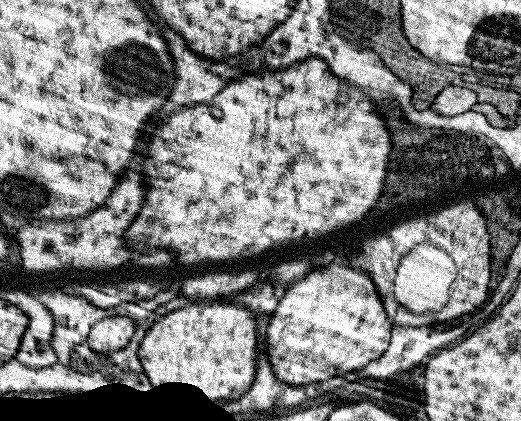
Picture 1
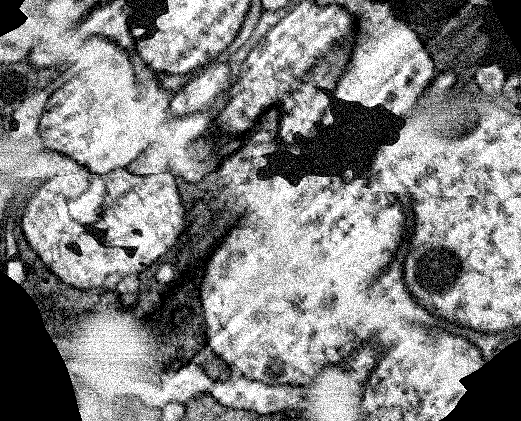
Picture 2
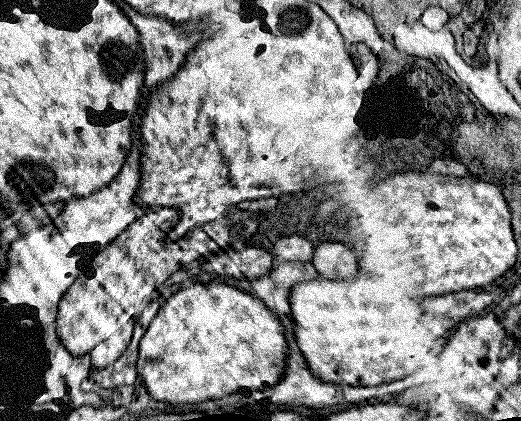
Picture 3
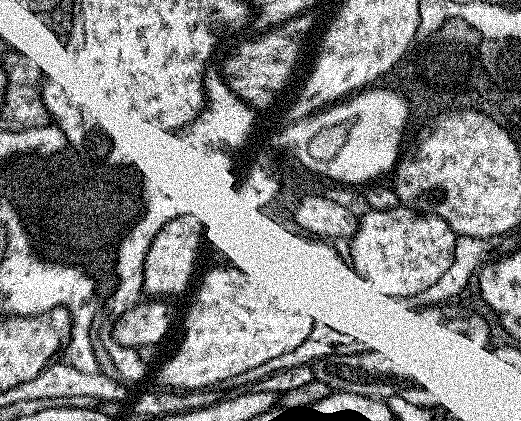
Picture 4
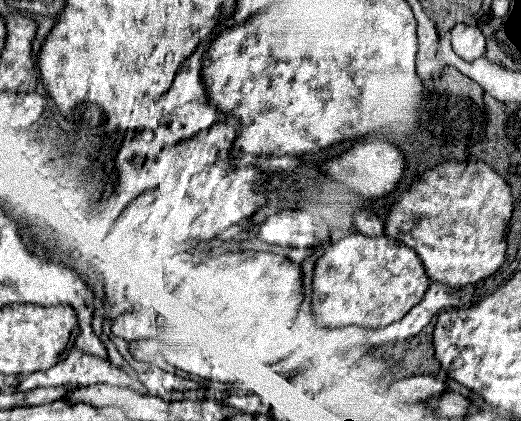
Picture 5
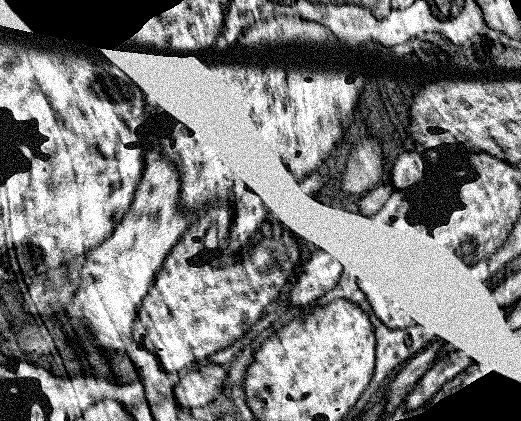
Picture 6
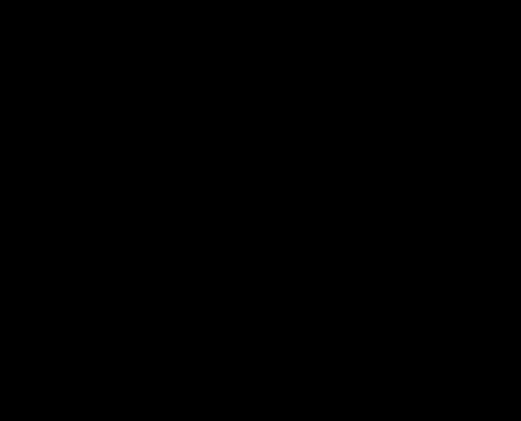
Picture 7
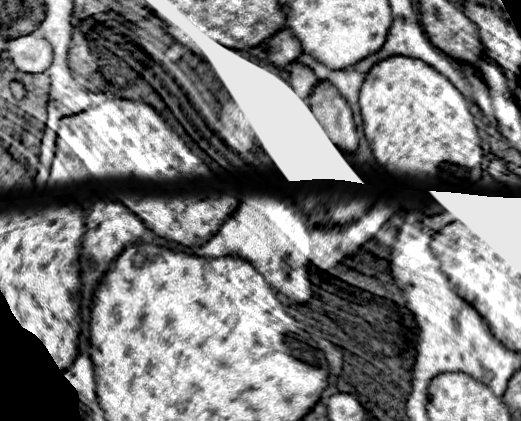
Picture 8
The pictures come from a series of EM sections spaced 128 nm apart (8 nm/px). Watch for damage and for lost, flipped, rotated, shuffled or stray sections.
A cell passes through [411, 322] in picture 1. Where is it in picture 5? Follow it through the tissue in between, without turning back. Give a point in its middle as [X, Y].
[458, 216]

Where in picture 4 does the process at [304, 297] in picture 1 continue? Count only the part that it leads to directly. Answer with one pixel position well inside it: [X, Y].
[400, 250]

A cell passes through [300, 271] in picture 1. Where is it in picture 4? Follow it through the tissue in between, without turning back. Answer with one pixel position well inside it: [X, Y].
[379, 198]

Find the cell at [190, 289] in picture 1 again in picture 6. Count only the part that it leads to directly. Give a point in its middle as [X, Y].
[325, 269]

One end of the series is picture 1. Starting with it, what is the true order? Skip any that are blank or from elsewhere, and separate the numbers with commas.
1, 2, 3, 6, 8, 5, 4

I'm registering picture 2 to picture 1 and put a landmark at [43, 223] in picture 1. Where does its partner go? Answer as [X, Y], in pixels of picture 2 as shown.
[438, 98]

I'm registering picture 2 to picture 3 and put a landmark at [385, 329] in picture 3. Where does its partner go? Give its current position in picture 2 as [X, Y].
[75, 134]

